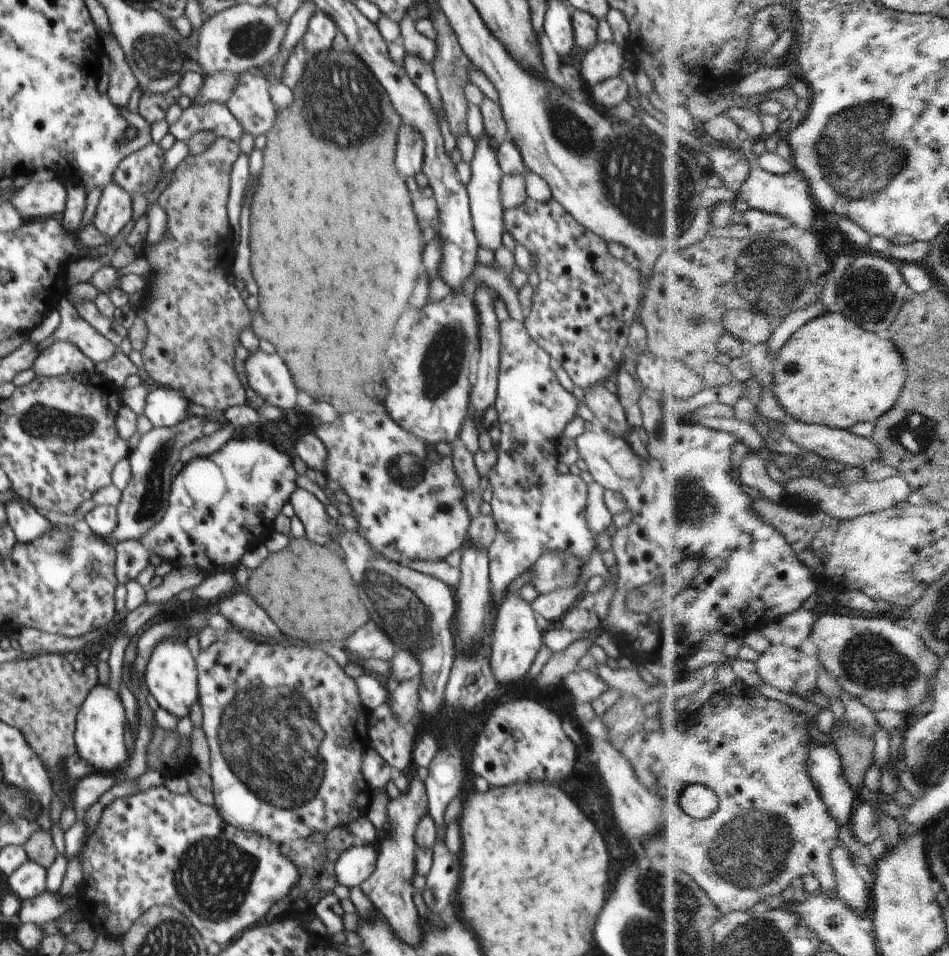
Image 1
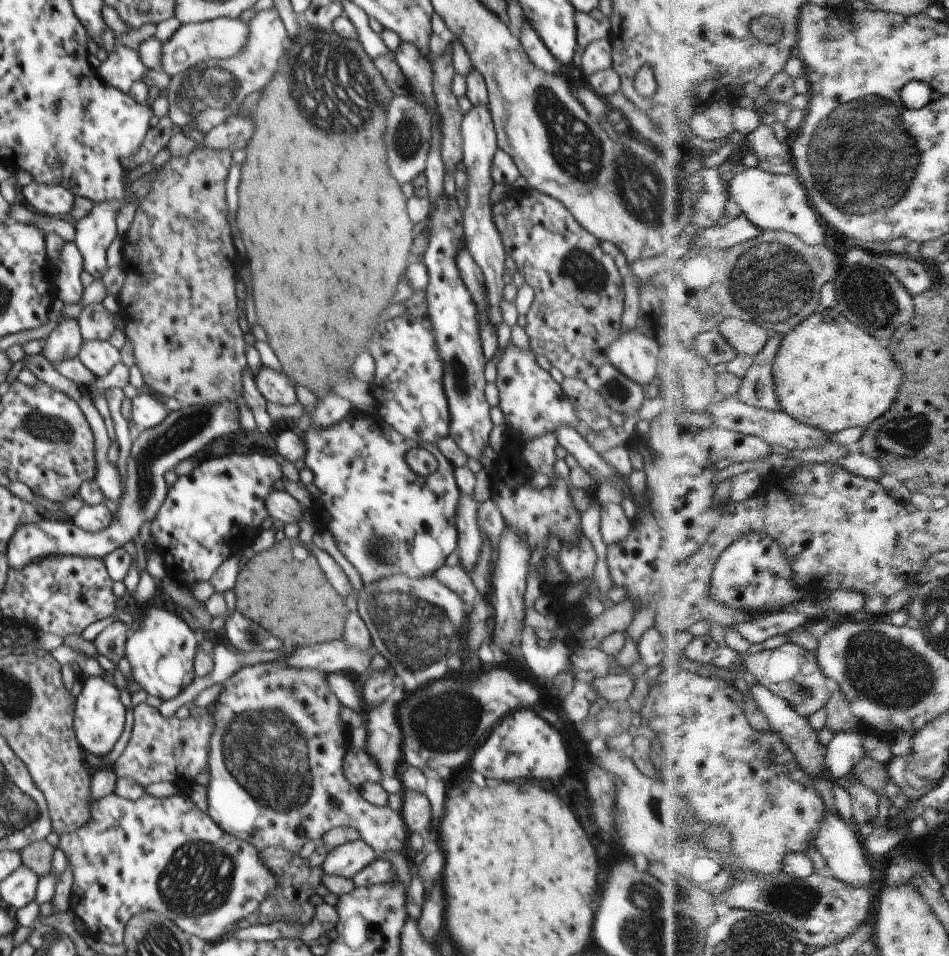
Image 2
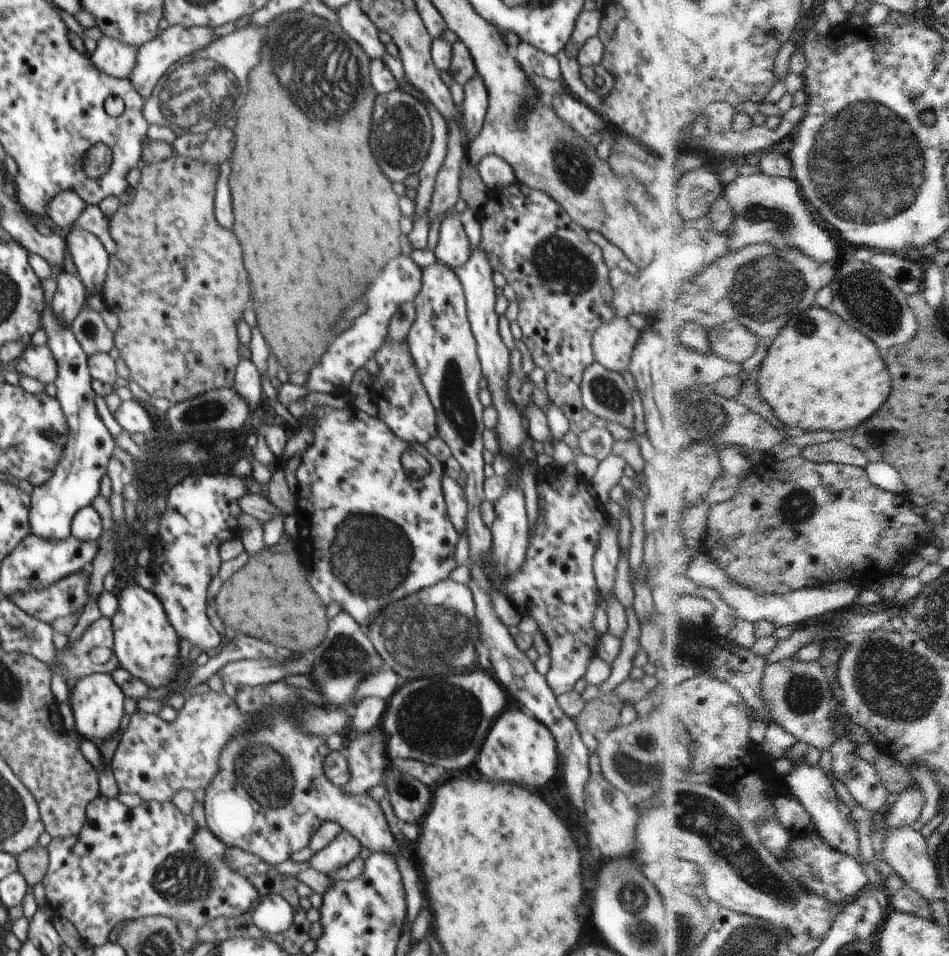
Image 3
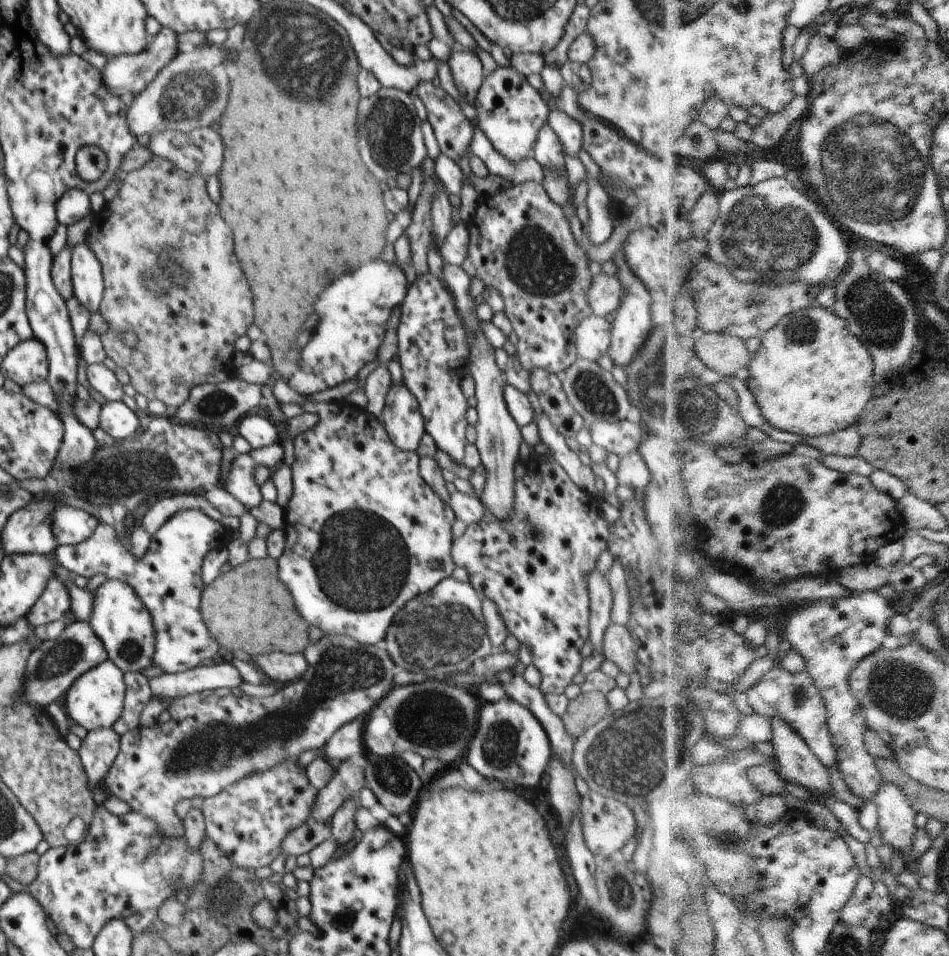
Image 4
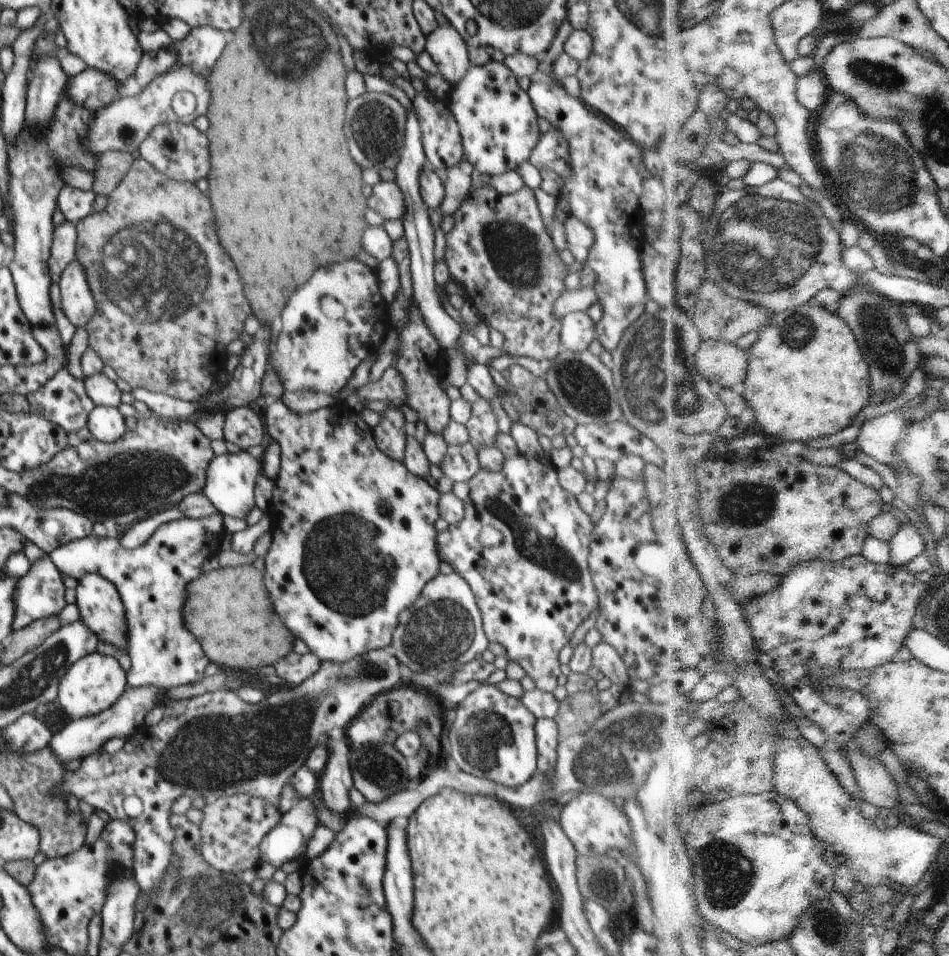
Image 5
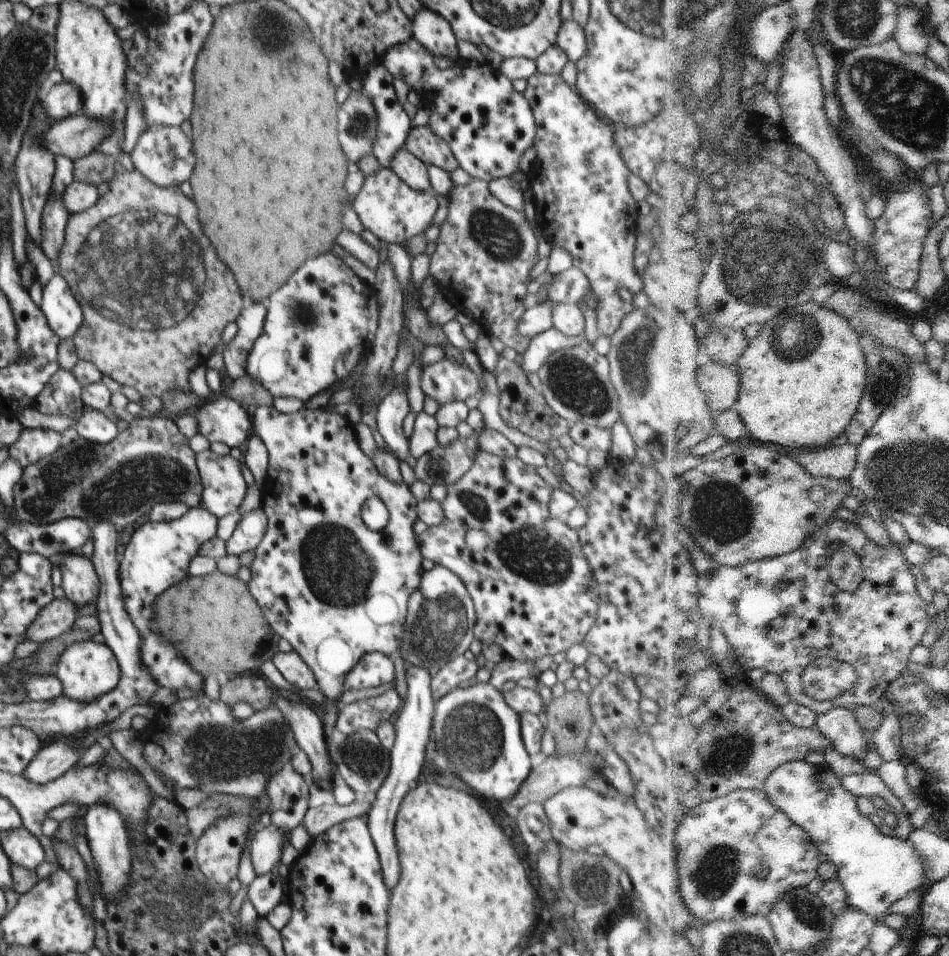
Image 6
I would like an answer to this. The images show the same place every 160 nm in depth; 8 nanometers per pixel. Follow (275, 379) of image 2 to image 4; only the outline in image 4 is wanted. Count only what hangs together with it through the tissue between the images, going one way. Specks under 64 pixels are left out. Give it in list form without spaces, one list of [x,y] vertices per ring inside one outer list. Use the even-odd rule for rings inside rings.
[[[382,259],[362,266],[350,276],[338,278],[316,302],[320,324],[308,346],[302,350],[300,368],[288,380],[289,385],[307,397],[354,380],[368,362],[376,360],[390,313],[402,304],[408,288],[404,271],[396,263]],[[318,332],[322,336],[318,336]]]

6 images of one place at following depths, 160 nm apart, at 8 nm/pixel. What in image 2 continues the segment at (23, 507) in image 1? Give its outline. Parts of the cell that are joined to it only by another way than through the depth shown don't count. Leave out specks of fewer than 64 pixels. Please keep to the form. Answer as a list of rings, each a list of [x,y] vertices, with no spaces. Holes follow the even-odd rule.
[[[228,402],[215,405],[196,405],[172,411],[155,427],[141,430],[132,443],[124,491],[119,498],[119,507],[111,523],[101,531],[84,530],[72,521],[52,521],[39,517],[37,521],[16,527],[7,544],[6,554],[11,569],[21,569],[33,560],[50,555],[76,555],[104,559],[110,552],[123,547],[126,542],[139,535],[144,522],[153,521],[161,504],[167,497],[170,485],[164,474],[174,468],[184,458],[193,456],[214,440],[234,434],[241,424],[237,404]]]

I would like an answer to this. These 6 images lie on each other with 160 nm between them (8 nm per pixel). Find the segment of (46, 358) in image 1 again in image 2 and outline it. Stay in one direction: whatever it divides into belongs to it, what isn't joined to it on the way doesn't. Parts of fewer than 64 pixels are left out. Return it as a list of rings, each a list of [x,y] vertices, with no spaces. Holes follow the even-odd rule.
[[[66,320],[44,339],[41,353],[51,362],[59,363],[79,356],[83,338],[79,322]]]

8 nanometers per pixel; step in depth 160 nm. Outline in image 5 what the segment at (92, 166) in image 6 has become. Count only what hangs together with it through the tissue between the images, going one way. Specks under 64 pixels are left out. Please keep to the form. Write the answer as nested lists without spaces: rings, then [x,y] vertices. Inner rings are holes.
[[[128,150],[106,151],[100,154],[97,169],[93,174],[93,191],[96,196],[102,194],[109,197],[125,174],[128,174],[134,161]]]

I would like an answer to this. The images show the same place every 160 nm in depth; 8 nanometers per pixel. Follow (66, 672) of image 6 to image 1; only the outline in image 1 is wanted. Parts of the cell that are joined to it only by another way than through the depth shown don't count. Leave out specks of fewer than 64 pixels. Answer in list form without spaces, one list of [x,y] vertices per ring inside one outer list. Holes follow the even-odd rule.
[[[96,685],[83,700],[84,704],[78,712],[74,731],[75,747],[80,758],[91,765],[96,772],[115,773],[127,762],[129,752],[124,745],[124,726],[127,718],[125,708],[118,693],[108,685]]]

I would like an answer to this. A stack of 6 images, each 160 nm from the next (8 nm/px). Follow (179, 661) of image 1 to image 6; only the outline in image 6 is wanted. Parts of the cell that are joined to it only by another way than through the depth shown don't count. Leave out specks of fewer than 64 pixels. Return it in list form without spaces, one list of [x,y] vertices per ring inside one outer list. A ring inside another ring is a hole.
[[[77,552],[67,554],[59,568],[63,578],[61,587],[69,601],[77,607],[97,602],[101,582],[91,559]]]

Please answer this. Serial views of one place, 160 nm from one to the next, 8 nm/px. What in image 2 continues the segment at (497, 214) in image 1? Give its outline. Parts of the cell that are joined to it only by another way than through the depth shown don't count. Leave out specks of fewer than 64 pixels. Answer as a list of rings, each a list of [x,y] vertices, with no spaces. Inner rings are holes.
[[[474,107],[463,116],[461,122],[461,135],[463,140],[462,165],[468,177],[467,202],[463,211],[463,225],[465,230],[465,244],[474,262],[482,269],[485,276],[485,285],[489,302],[489,319],[497,328],[503,320],[499,302],[503,298],[502,275],[505,272],[504,260],[506,260],[505,246],[501,234],[496,229],[496,223],[492,218],[492,202],[490,193],[495,182],[491,172],[493,158],[499,149],[497,145],[497,132],[493,123],[491,112],[486,107]]]

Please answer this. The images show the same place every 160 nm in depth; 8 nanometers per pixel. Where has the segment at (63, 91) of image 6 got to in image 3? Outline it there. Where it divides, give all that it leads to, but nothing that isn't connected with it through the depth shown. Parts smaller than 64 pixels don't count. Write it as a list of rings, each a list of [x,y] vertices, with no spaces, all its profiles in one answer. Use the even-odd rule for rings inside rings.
[[[170,25],[158,36],[140,46],[137,52],[137,61],[134,70],[128,80],[131,85],[141,94],[143,100],[148,100],[153,93],[155,84],[167,73],[174,64],[180,62],[181,58],[186,58],[197,50],[206,48],[212,41],[216,40],[214,28],[212,27],[192,27],[186,28],[182,25]]]

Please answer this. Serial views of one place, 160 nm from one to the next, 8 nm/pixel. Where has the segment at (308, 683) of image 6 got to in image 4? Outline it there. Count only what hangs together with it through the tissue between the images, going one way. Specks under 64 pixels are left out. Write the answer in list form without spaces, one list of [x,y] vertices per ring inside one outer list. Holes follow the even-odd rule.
[[[272,651],[272,654],[257,654],[252,660],[270,679],[285,684],[304,676],[308,668],[304,653],[288,654],[284,651]]]

